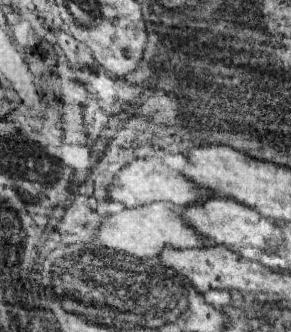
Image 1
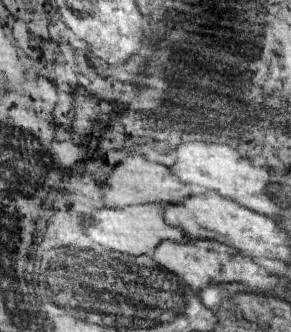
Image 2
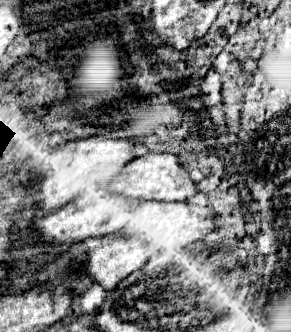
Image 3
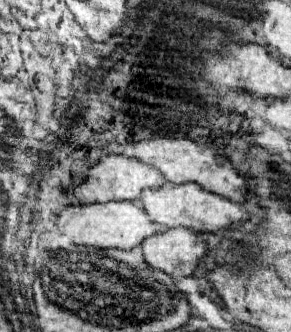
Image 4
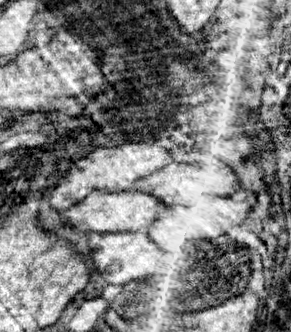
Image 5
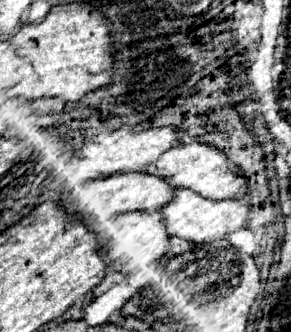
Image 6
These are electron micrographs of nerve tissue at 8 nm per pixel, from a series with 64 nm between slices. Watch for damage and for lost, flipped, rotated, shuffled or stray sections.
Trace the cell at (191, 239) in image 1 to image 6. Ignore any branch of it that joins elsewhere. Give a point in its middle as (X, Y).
(192, 217)

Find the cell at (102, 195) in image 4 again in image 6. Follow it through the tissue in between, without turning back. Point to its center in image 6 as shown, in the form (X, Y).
(200, 167)

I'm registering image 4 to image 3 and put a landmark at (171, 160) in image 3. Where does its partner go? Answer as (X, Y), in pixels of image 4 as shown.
(114, 164)

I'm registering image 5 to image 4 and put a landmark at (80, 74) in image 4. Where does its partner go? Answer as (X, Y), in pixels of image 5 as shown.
(210, 83)

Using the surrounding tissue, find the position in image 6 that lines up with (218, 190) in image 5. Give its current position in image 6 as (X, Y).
(213, 193)

